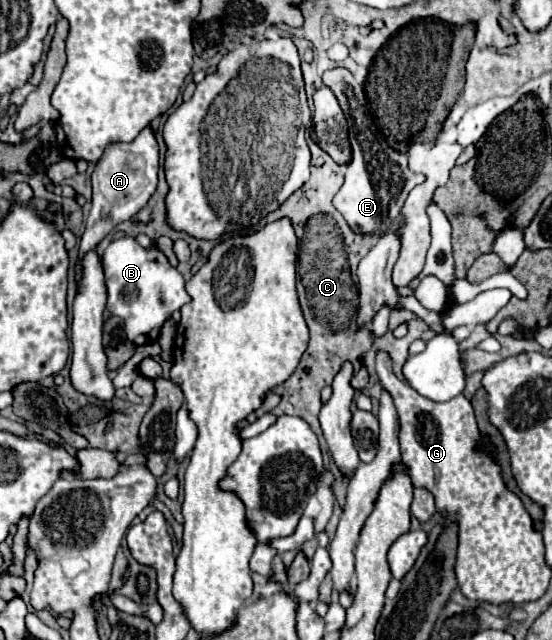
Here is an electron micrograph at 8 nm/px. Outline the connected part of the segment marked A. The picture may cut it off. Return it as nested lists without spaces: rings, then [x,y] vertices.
[[[145,128],[135,138],[135,142],[129,144],[115,142],[105,148],[101,160],[95,164],[95,170],[91,174],[93,202],[91,202],[91,212],[87,216],[87,228],[79,244],[79,260],[75,264],[77,282],[81,280],[81,258],[89,250],[93,250],[117,224],[131,220],[147,204],[149,196],[155,192],[157,186],[157,170],[159,170],[159,146],[155,142],[151,128]]]

